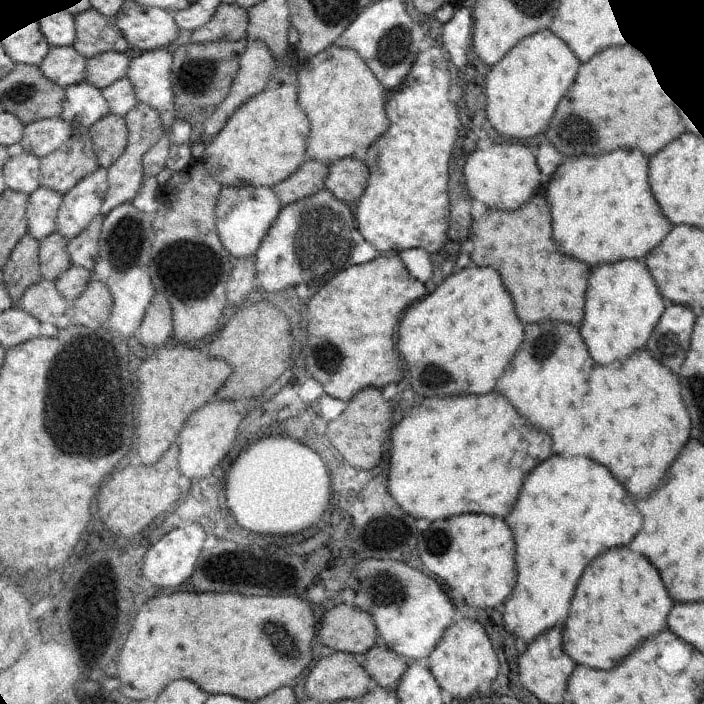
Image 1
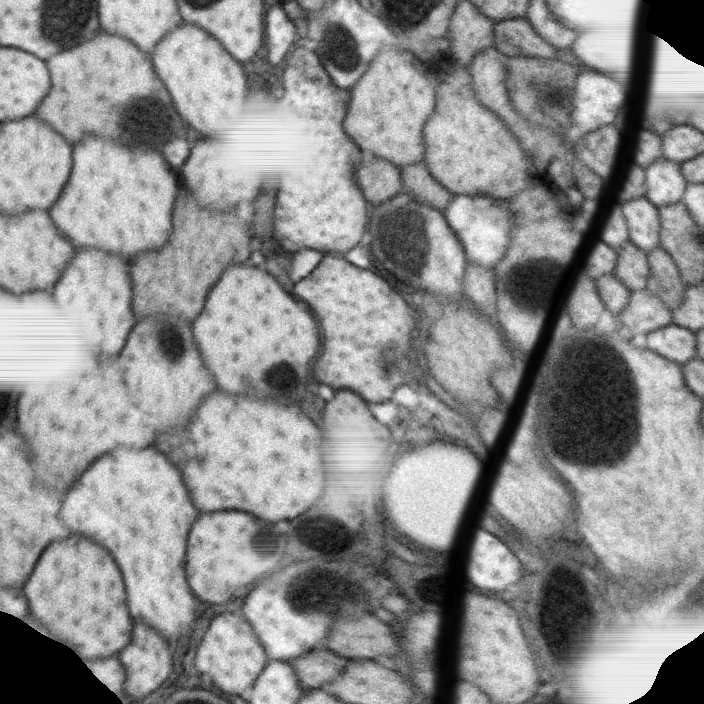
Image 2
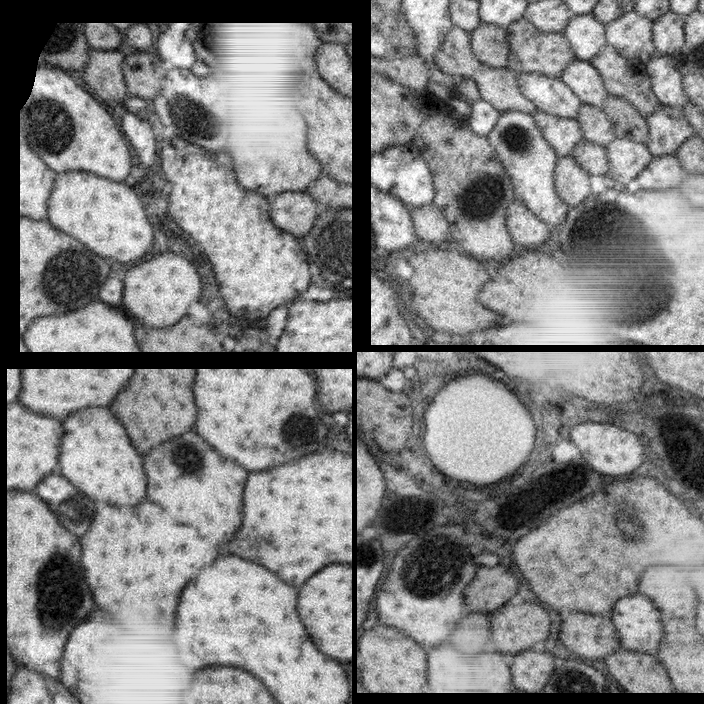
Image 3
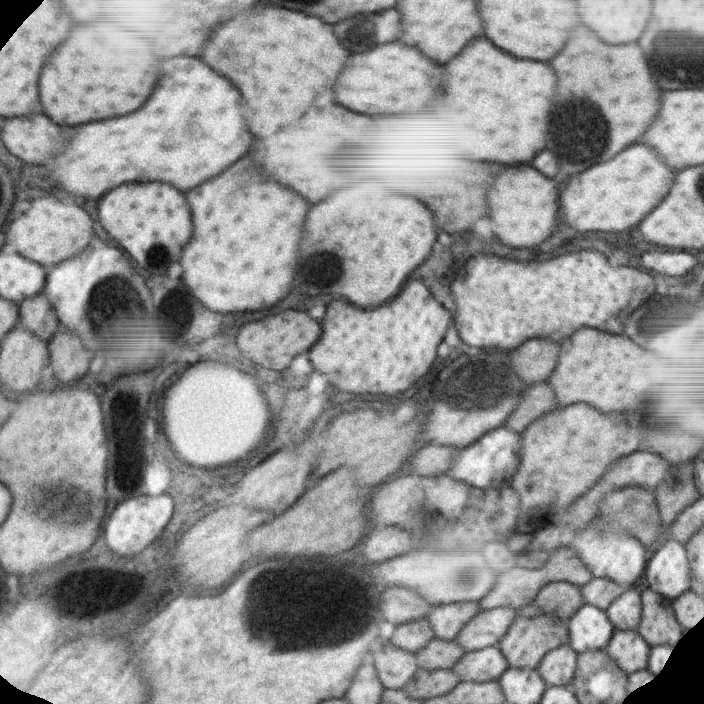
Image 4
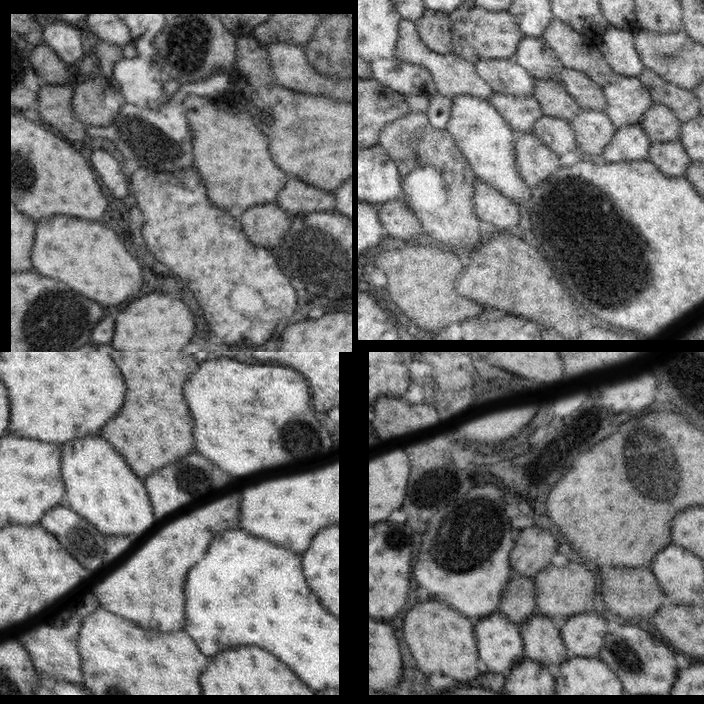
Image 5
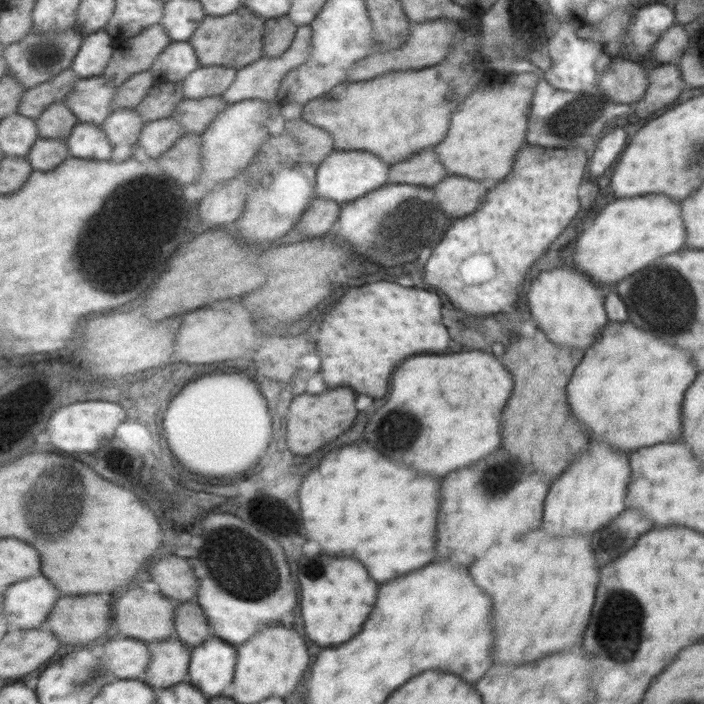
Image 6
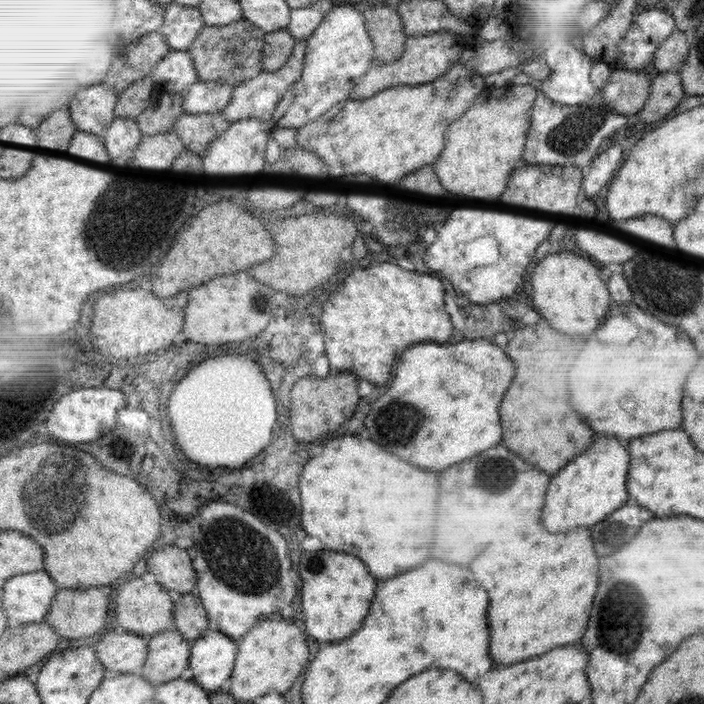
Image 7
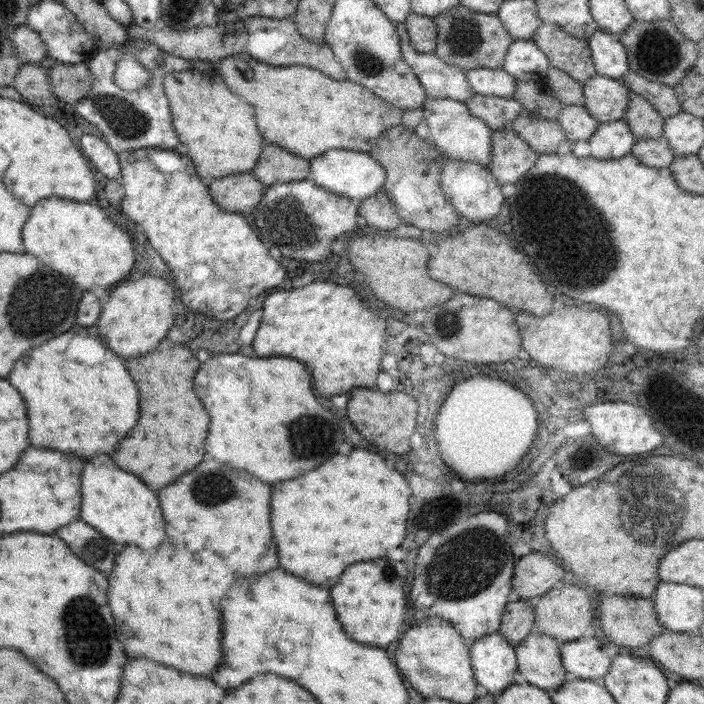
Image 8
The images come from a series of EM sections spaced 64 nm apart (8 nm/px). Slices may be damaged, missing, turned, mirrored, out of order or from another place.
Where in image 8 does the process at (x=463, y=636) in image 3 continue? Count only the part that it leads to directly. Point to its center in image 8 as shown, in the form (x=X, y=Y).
(x=517, y=620)

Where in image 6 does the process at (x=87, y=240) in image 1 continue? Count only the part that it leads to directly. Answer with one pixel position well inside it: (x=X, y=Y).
(x=194, y=115)

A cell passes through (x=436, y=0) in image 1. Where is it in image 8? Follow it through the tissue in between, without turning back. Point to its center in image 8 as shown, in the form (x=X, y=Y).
(x=70, y=83)

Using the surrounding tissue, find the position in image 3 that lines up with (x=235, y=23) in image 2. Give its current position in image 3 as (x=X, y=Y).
(x=98, y=148)

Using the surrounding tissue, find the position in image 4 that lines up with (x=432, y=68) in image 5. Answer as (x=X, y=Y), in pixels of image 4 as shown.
(x=535, y=573)

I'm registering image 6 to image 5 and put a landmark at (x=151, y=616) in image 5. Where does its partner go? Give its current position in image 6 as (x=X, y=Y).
(x=529, y=644)

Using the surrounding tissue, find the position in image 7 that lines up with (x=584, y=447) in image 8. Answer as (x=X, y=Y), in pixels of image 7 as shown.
(x=121, y=435)

